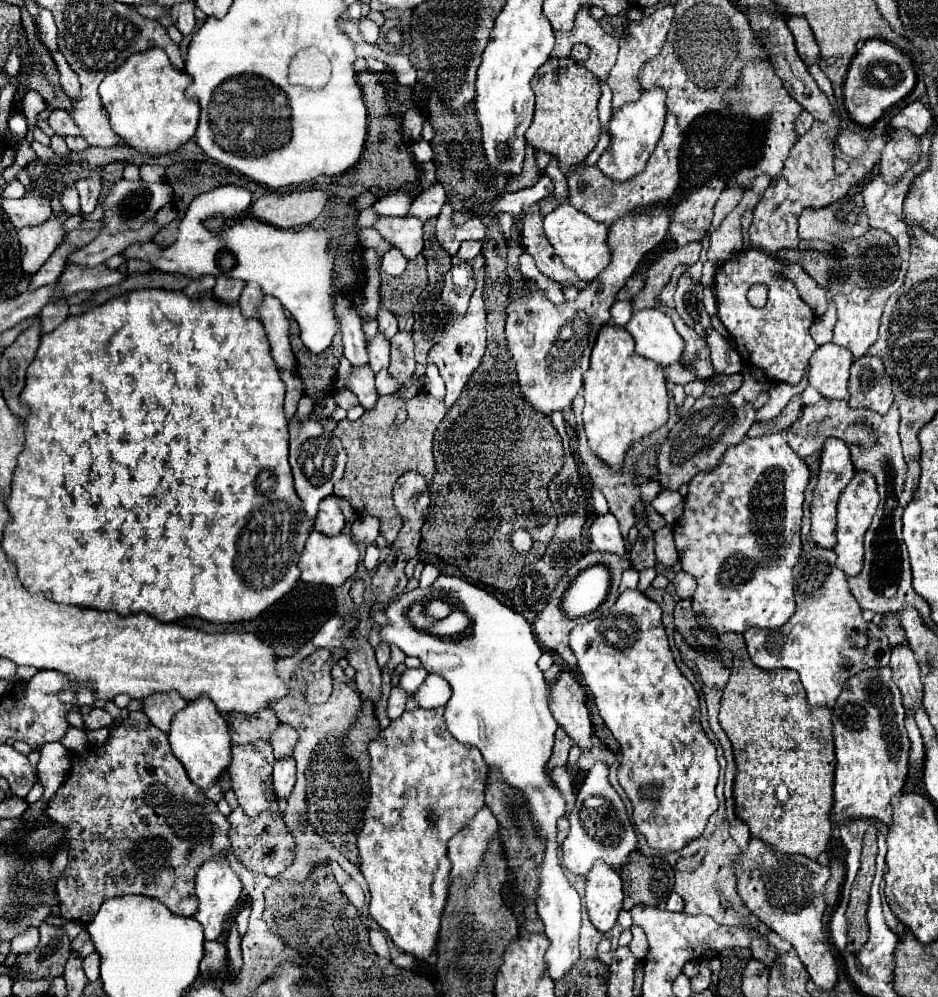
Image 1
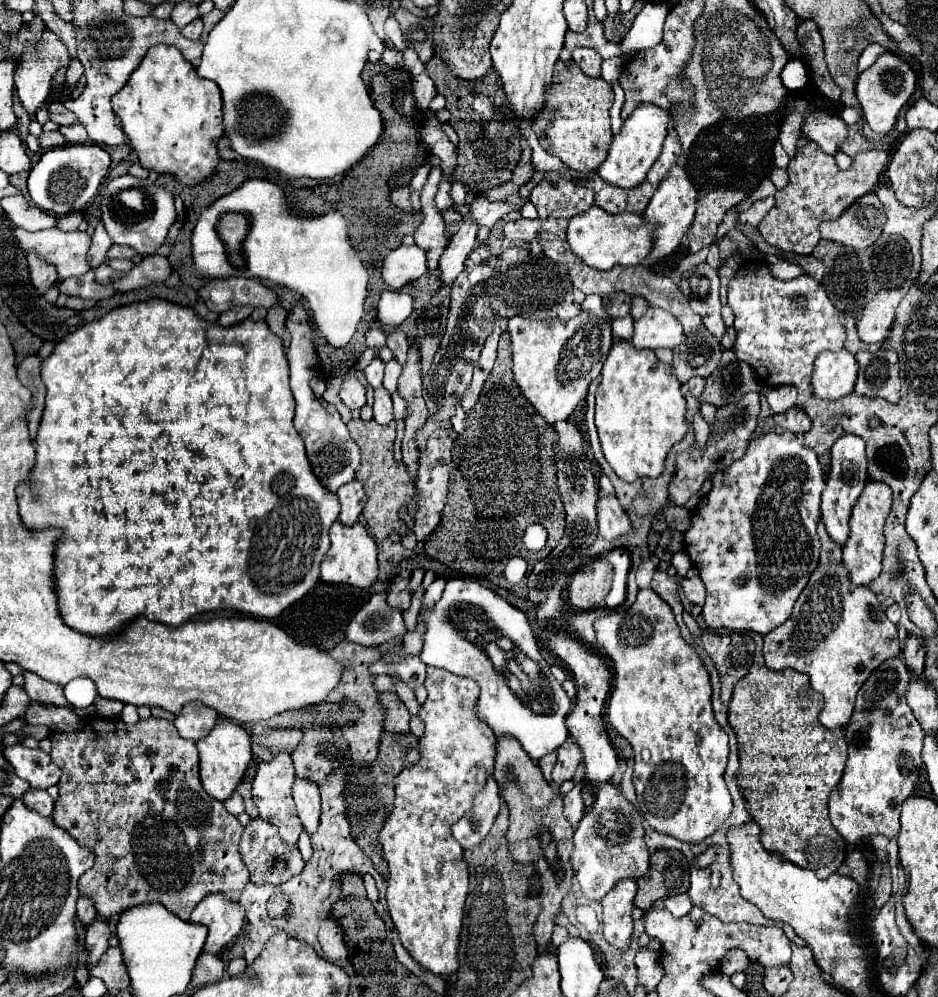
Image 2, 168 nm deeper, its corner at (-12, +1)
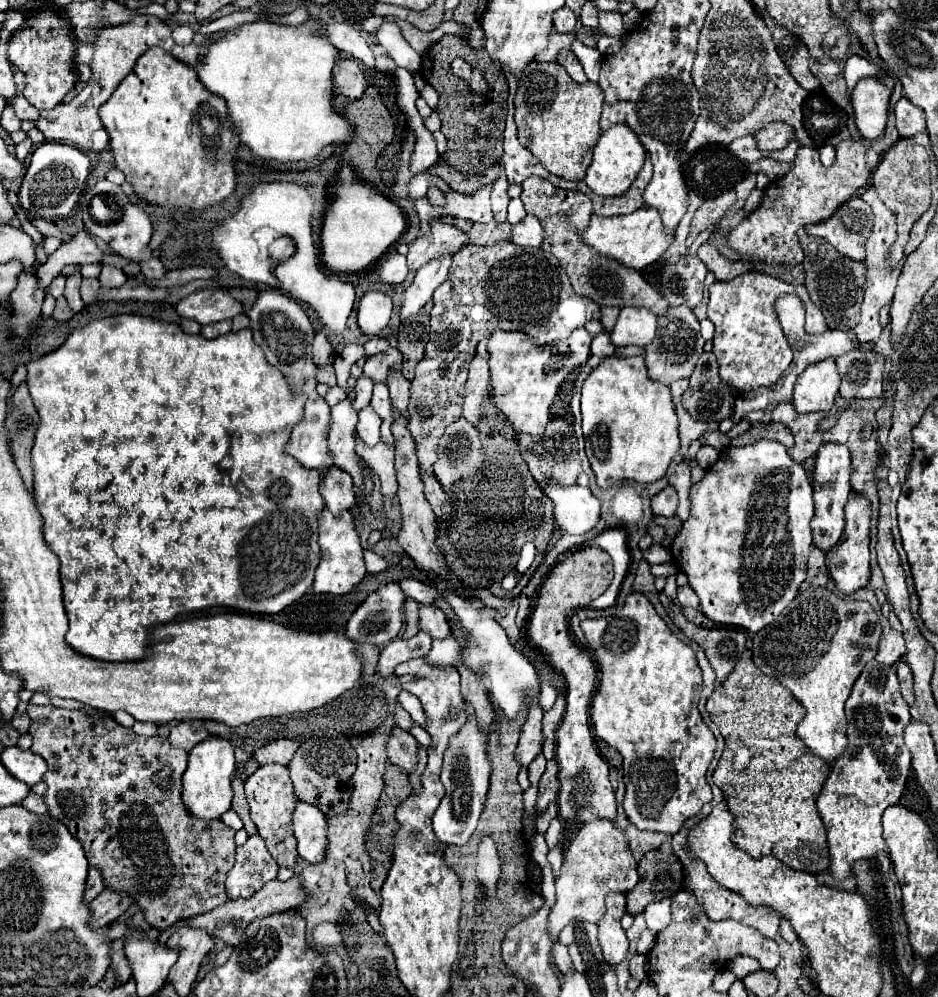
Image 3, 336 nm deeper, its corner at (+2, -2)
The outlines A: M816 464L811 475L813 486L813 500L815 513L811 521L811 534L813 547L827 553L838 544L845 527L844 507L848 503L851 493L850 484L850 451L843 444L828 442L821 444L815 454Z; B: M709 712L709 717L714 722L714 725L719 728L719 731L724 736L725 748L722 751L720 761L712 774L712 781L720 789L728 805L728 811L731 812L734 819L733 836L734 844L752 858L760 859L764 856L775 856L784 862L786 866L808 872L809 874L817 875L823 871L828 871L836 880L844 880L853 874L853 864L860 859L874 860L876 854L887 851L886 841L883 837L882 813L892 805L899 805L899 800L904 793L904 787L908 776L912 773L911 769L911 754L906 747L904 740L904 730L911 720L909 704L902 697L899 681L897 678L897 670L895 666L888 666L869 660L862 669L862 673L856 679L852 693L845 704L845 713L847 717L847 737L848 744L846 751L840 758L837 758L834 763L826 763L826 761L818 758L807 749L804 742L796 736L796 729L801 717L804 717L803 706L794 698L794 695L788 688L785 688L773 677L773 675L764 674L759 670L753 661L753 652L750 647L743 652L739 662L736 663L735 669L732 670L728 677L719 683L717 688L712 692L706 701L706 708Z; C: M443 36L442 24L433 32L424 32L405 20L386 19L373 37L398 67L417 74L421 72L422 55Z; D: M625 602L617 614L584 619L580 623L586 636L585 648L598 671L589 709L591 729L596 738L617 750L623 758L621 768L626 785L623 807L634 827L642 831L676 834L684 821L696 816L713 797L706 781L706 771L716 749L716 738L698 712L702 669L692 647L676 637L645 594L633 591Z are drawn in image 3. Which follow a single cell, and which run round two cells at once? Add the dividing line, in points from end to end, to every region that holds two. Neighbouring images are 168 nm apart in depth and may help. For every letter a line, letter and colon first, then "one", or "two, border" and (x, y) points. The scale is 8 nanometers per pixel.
A: one
B: two, border (830, 764), (830, 771), (816, 799), (817, 812), (826, 832), (829, 869)
C: two, border (396, 20), (395, 22), (401, 35), (421, 55)
D: one

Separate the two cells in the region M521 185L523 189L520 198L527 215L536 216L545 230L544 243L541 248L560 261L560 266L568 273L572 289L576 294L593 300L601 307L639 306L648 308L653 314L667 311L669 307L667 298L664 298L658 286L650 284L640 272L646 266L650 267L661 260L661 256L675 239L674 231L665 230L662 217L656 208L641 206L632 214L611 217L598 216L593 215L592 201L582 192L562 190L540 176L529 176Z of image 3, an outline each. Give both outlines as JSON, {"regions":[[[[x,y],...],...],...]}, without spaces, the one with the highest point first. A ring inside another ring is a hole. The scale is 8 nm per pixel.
{"regions":[[[[529,176],[521,185],[520,198],[527,215],[536,216],[545,230],[541,248],[560,261],[576,294],[593,300],[601,307],[639,306],[648,308],[653,314],[667,311],[667,298],[658,286],[644,279],[640,271],[603,256],[583,242],[582,233],[588,228],[593,215],[592,201],[585,194],[577,190],[562,190],[540,176]]],[[[641,206],[639,210],[627,215],[611,217],[592,215],[588,228],[582,233],[582,240],[588,244],[588,247],[638,271],[661,260],[661,256],[674,242],[674,239],[674,231],[665,230],[658,210],[648,206]]]]}

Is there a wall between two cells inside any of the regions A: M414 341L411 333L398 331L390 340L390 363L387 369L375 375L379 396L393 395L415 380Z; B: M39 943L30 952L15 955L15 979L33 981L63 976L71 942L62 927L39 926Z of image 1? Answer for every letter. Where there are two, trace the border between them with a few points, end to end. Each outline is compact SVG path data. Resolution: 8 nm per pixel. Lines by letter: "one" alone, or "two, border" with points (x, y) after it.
A: two, border (387, 368), (387, 372), (401, 390)
B: one

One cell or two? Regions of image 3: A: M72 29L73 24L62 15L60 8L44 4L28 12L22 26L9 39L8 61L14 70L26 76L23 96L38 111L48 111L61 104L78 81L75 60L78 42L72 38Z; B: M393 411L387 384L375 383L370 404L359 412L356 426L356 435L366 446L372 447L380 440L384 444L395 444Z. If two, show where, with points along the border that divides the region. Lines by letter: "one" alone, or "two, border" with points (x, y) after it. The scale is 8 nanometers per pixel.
A: one
B: two, border (369, 404), (380, 418), (381, 439)

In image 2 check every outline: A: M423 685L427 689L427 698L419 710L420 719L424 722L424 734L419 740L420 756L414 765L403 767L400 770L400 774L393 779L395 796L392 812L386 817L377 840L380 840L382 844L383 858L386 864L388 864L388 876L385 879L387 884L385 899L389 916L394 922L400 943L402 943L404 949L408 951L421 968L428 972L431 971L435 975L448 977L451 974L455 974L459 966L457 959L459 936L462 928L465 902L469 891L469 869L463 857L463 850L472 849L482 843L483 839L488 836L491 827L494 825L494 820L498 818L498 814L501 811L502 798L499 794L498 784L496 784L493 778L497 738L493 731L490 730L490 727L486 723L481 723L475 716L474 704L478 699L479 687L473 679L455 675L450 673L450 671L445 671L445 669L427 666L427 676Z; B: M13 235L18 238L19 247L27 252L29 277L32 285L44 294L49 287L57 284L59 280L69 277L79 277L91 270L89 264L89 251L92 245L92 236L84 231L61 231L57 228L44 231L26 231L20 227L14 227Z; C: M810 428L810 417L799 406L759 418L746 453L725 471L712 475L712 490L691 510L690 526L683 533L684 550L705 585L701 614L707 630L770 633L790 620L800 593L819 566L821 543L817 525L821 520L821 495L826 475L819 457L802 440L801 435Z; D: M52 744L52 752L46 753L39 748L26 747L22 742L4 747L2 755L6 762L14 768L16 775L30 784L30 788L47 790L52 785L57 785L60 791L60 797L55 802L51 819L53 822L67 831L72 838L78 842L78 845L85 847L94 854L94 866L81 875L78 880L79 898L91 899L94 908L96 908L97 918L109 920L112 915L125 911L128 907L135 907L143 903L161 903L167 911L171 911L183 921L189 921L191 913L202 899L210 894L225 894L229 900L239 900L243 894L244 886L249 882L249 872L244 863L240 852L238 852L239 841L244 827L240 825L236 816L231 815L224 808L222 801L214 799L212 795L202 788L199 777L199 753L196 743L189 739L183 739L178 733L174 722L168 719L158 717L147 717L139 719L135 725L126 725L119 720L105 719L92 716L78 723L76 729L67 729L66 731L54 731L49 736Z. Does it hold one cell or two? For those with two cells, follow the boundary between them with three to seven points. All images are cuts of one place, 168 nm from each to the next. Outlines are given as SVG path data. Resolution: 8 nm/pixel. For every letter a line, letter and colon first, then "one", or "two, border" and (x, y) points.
A: two, border (492, 776), (473, 799), (472, 805), (451, 827), (452, 836), (462, 850)
B: two, border (27, 252), (30, 249), (35, 250), (51, 263), (55, 267), (56, 276), (59, 279)
C: two, border (800, 435), (785, 430), (781, 433), (771, 431), (753, 438)
D: two, border (49, 754), (53, 763), (60, 770), (57, 784)

